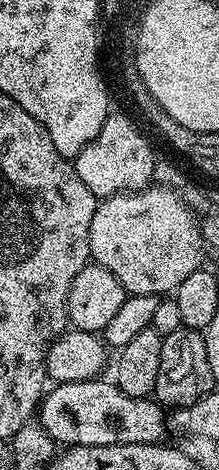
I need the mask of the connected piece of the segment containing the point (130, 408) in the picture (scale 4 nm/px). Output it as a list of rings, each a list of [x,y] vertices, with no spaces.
[[[90,378],[84,382],[61,382],[46,391],[37,411],[37,421],[50,436],[52,443],[59,445],[60,442],[63,448],[121,444],[153,446],[166,439],[163,437],[169,434],[169,426],[160,403],[147,396],[134,398],[121,392],[114,381],[103,381]]]

